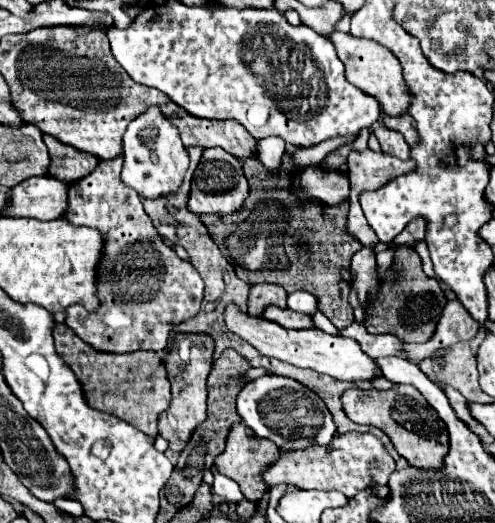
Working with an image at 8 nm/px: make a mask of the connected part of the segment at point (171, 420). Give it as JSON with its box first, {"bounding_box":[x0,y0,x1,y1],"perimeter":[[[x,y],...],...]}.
{"bounding_box":[158,333,214,451],"perimeter":[[[180,333],[172,341],[172,349],[164,355],[166,373],[172,383],[170,407],[158,419],[158,433],[170,443],[172,451],[182,451],[196,429],[206,417],[206,377],[212,371],[214,339],[208,333]]]}

